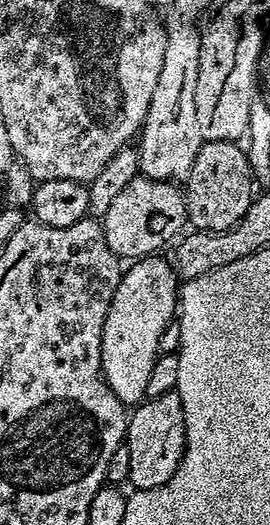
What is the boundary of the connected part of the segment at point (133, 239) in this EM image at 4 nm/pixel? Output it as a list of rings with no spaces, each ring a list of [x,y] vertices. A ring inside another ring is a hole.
[[[137,176],[118,192],[118,196],[114,196],[114,204],[110,204],[110,212],[106,212],[102,225],[104,240],[117,258],[139,260],[155,255],[185,229],[186,211],[181,187],[171,182],[153,182],[151,178]]]

